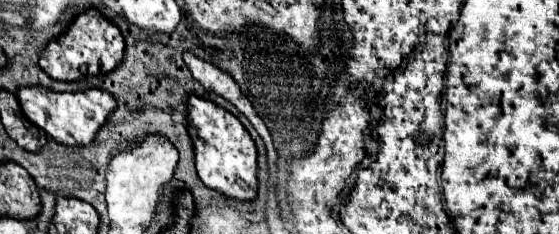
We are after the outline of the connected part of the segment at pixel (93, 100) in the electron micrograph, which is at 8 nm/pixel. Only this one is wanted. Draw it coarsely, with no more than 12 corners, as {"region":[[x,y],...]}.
{"region":[[23,87],[27,119],[57,143],[91,145],[117,109],[101,89]]}

